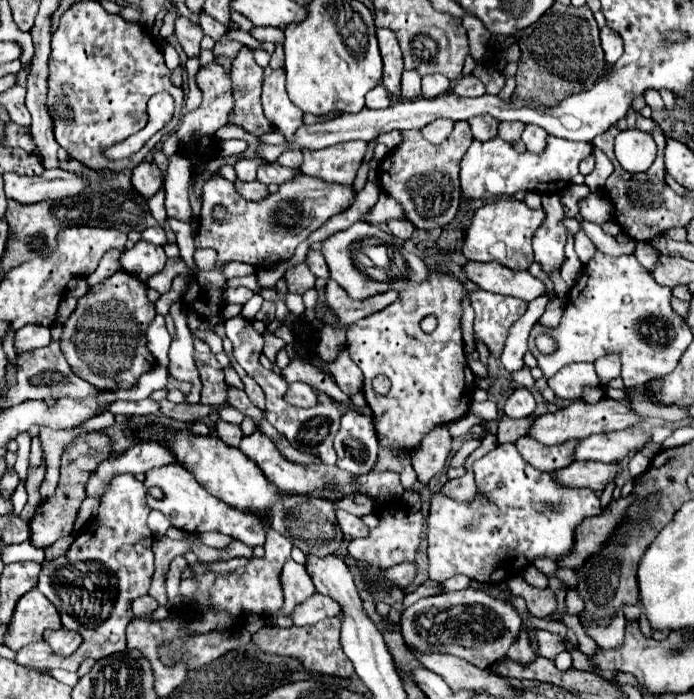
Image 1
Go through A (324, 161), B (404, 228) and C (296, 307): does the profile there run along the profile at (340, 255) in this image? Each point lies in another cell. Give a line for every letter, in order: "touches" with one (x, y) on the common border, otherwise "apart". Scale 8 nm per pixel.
A: apart
B: touches (390, 232)
C: apart

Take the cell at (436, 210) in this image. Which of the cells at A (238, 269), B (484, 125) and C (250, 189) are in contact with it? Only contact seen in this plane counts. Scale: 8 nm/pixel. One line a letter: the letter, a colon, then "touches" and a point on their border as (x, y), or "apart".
A: apart
B: touches (470, 129)
C: apart

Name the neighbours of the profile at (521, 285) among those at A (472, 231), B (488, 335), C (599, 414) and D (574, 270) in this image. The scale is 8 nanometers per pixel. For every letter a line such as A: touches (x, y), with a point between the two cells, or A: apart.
A: touches (499, 263)
B: touches (504, 295)
C: apart
D: apart

